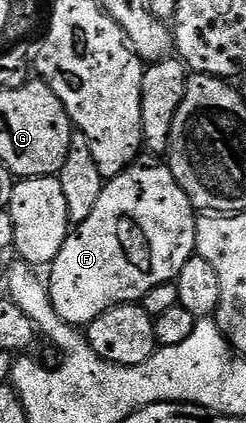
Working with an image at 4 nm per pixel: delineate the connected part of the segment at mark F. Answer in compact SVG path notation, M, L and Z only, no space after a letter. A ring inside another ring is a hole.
M163 161L151 162L155 163L148 167L129 166L117 177L106 180L93 213L89 213L85 221L74 224L65 245L61 245L61 253L57 253L57 257L49 264L51 275L47 279L47 288L53 309L61 321L76 329L86 328L87 324L101 317L101 313L117 305L139 303L145 293L149 293L149 289L157 289L157 285L174 281L185 261L196 254L195 206L173 177L170 166Z

